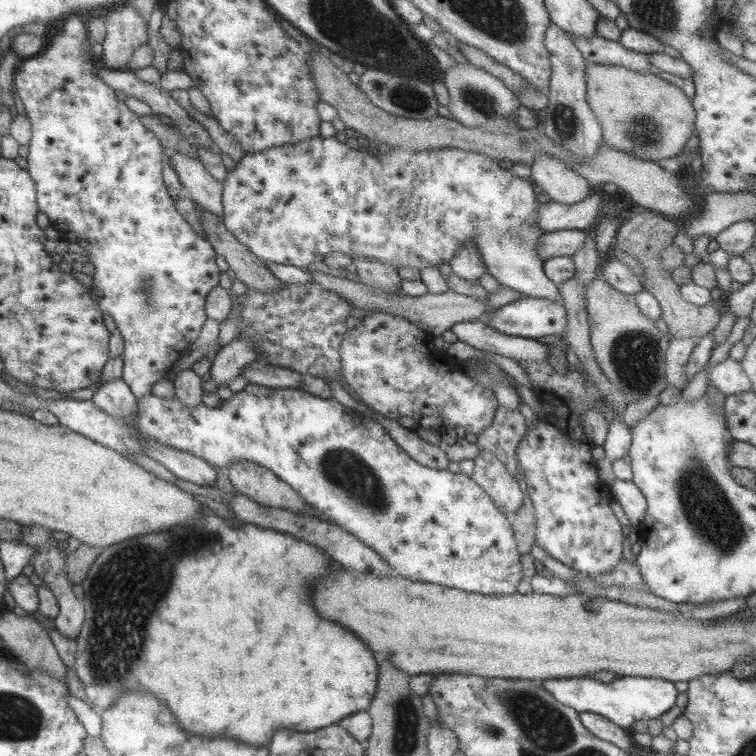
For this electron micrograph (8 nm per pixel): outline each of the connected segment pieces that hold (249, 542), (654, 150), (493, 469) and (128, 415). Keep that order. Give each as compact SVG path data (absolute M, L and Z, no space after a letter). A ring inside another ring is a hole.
M207 507L203 510L203 516L195 518L189 524L173 526L157 536L133 536L117 544L103 547L80 584L84 592L81 601L84 609L84 624L74 639L77 646L74 671L79 681L83 683L87 702L94 708L95 706L101 708L97 711L103 711L109 708L125 690L147 692L169 708L169 712L175 716L181 730L209 739L229 738L250 746L268 746L273 734L282 730L281 728L289 728L288 730L293 731L315 731L318 730L317 728L337 724L350 714L367 711L377 686L378 668L375 666L375 658L371 656L369 648L363 642L359 642L357 636L353 636L353 632L319 618L319 614L313 610L309 602L309 584L313 582L313 578L325 574L325 570L329 568L330 558L331 556L327 556L327 552L323 552L321 548L297 540L291 534L263 528L257 524L243 523L238 519L219 517Z
M595 64L585 66L585 96L602 129L602 144L625 152L638 160L657 162L661 159L676 157L692 134L695 134L695 109L690 97L669 81L657 76L657 73L633 72L615 64Z
M479 451L473 458L471 478L490 496L493 504L510 517L521 506L521 480L514 478L495 454Z
M121 377L101 383L95 389L90 402L103 412L125 421L133 429L133 415L137 409L136 397Z

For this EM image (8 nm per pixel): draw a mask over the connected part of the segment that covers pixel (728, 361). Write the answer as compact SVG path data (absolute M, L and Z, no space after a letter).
M729 357L707 367L707 385L715 386L724 395L751 391L753 387L739 361Z

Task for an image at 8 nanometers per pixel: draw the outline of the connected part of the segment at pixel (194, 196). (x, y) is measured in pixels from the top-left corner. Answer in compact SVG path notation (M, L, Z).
M176 152L169 154L170 165L182 190L196 206L221 219L222 182L213 178L196 159L183 156Z

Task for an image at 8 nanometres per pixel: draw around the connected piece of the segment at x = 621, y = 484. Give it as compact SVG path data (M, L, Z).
M615 479L611 483L611 492L630 524L640 525L645 518L647 504L637 486L631 481Z

